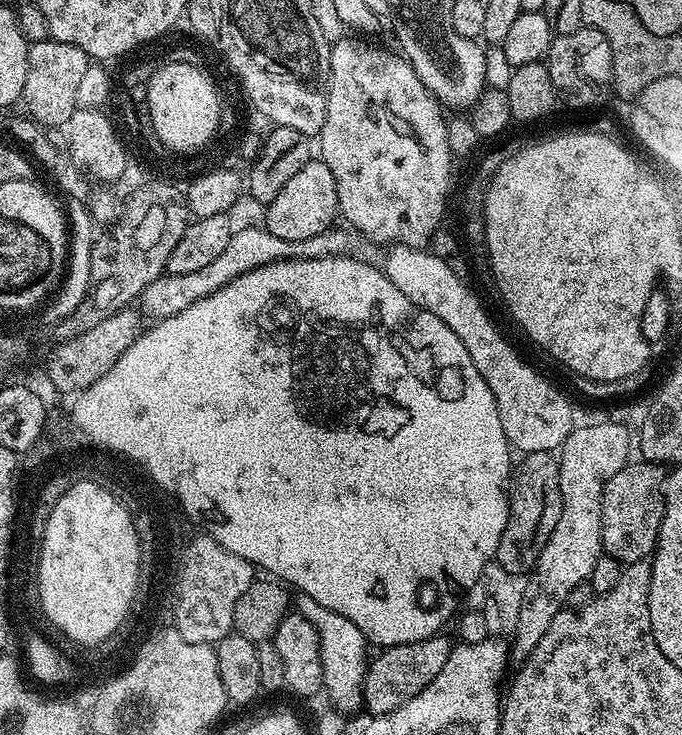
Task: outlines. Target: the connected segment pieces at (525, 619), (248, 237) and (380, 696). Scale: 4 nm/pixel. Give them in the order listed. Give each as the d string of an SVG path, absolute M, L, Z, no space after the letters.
M619 422L577 425L558 449L562 513L538 562L527 575L518 623L510 640L510 656L515 663L523 663L534 647L538 646L551 622L565 609L570 591L591 579L595 563L604 554L601 542L601 496L606 482L620 473L630 458L631 433L625 423Z
M261 226L232 234L230 242L226 242L226 250L214 258L214 262L202 266L202 270L193 270L191 274L165 274L159 276L140 295L138 301L145 317L152 316L153 321L165 320L174 314L182 314L186 306L194 306L194 302L206 298L206 294L214 294L214 290L222 290L226 282L234 282L242 274L254 270L258 266L266 266L270 262L299 258L318 258L319 256L339 256L347 253L348 236L344 232L329 230L322 234L314 234L314 238L305 240L287 240L270 234L267 227Z
M437 634L418 642L406 642L377 651L377 656L375 653L371 657L364 680L363 707L368 708L367 715L372 718L385 716L398 710L398 706L406 706L410 698L422 694L422 690L438 678L442 666L446 666L446 658L450 658L453 647L453 641L448 641L444 634Z

